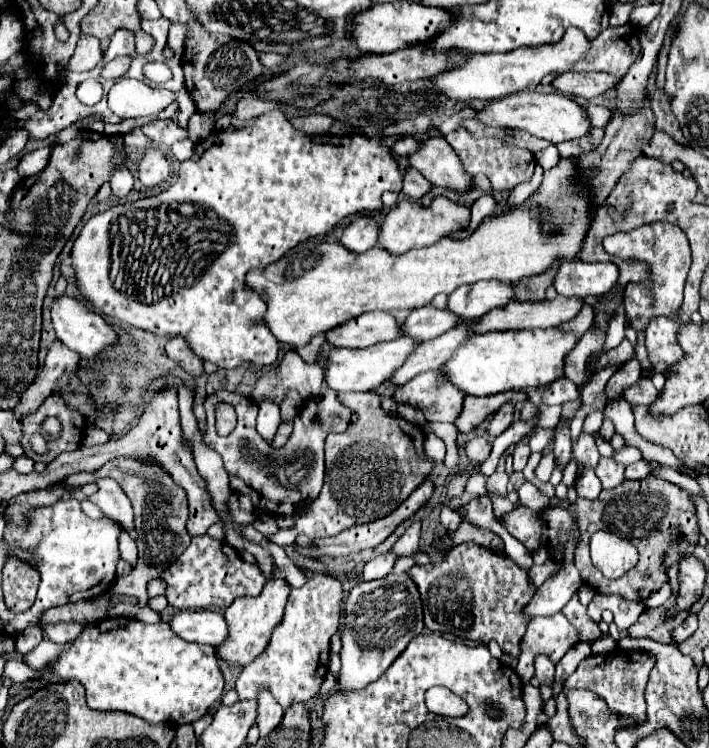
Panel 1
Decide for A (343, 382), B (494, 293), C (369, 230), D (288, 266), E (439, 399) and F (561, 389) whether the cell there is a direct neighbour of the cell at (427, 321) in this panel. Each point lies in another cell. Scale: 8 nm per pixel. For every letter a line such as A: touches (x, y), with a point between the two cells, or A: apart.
A: touches (409, 338)
B: touches (453, 314)
C: apart
D: touches (420, 307)
E: apart
F: apart

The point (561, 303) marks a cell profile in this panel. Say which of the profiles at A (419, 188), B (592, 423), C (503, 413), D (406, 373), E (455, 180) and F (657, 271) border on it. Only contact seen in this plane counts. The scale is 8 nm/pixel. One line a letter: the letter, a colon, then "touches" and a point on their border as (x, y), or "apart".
A: apart
B: apart
C: apart
D: touches (467, 327)
E: apart
F: apart

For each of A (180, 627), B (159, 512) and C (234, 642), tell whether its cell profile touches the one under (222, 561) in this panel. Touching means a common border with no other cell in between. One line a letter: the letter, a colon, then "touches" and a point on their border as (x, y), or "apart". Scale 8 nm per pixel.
A: touches (192, 610)
B: touches (186, 548)
C: touches (246, 596)

